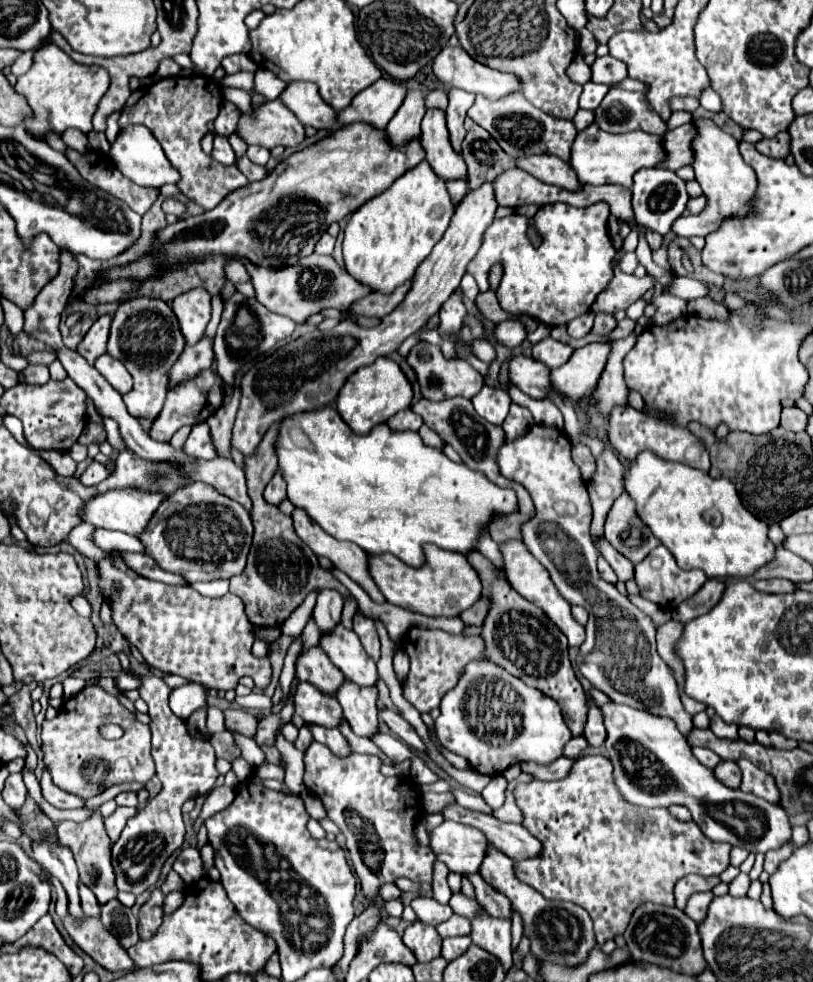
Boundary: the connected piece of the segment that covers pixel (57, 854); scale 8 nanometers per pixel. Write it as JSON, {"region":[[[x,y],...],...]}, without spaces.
{"region":[[[34,842],[32,848],[34,848],[34,860],[62,882],[70,900],[68,906],[70,914],[76,920],[84,920],[84,912],[80,908],[80,898],[78,898],[78,870],[72,852],[52,842]]]}

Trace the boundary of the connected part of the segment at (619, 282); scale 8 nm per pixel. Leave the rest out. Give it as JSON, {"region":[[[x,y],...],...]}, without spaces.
{"region":[[[620,264],[614,268],[614,280],[612,284],[596,298],[592,304],[594,314],[614,314],[616,310],[626,310],[632,302],[636,302],[640,296],[646,294],[646,290],[652,288],[650,278],[636,278],[630,274],[624,274],[620,270]]]}

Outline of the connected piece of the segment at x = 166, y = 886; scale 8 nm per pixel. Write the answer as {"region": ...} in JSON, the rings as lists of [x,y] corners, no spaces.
{"region":[[[172,870],[172,872],[168,872],[168,876],[166,876],[164,884],[160,886],[160,890],[162,892],[174,892],[174,890],[182,890],[182,886],[184,886],[182,878]]]}

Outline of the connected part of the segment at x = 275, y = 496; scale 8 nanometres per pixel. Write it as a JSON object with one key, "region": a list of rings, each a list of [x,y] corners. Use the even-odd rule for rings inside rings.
{"region":[[[280,470],[272,476],[272,480],[268,482],[266,490],[264,490],[264,498],[272,504],[280,504],[282,498],[286,498],[286,488],[284,488],[284,478],[280,476]]]}

